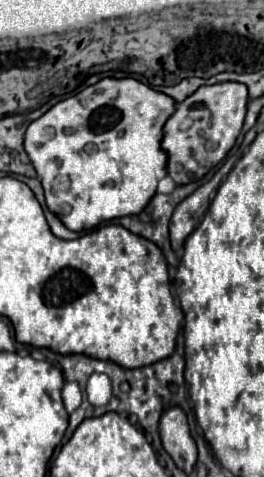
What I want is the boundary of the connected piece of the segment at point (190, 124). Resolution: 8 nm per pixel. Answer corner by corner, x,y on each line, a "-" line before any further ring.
236,81
204,85
178,105
176,115
166,123
166,135
162,141
162,147
168,151
168,175
178,185
204,177
226,157
242,131
246,105
248,89
244,83

